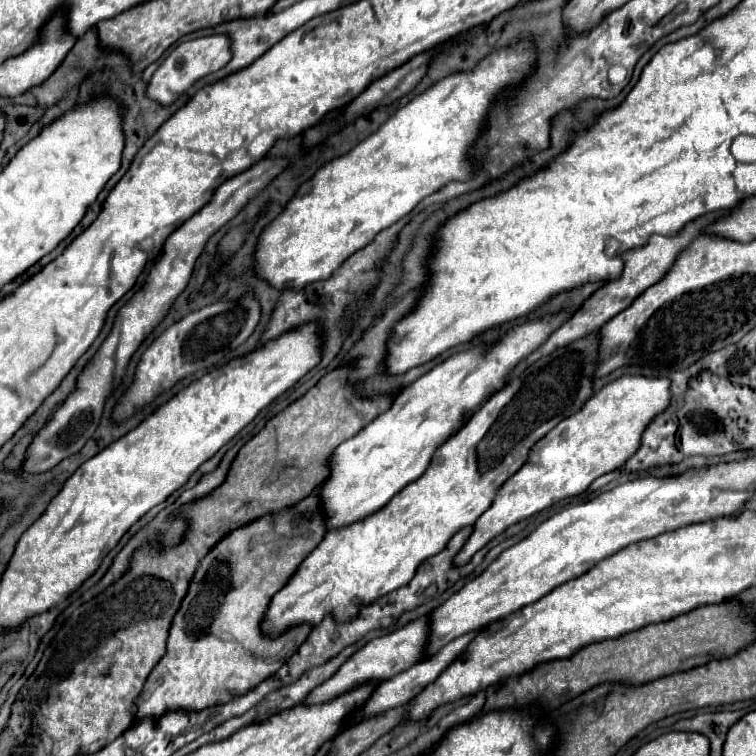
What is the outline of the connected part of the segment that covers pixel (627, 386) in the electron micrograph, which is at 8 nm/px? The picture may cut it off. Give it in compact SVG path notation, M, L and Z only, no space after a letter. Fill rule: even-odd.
M625 375L607 383L595 393L571 419L563 419L555 431L549 431L531 449L531 459L511 475L509 483L499 487L495 503L475 521L473 533L455 555L455 567L469 563L469 559L487 545L493 537L501 535L509 525L515 525L553 503L583 493L597 477L621 467L641 443L641 435L649 421L665 411L671 401L669 379L649 379L641 375Z

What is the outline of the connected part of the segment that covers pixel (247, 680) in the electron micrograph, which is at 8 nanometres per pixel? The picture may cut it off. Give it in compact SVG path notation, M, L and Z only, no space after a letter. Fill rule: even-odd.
M315 489L295 507L275 515L269 513L221 539L207 553L207 557L201 559L191 579L189 591L181 601L181 607L169 629L167 653L147 677L139 699L135 699L135 721L145 717L159 717L167 711L201 711L203 707L213 707L215 703L227 703L227 699L235 699L235 695L243 695L243 691L249 691L263 679L271 677L299 649L313 627L299 625L277 639L269 639L259 631L259 623L263 621L271 597L289 581L299 563L319 545L323 535L325 519L319 509L319 489Z

